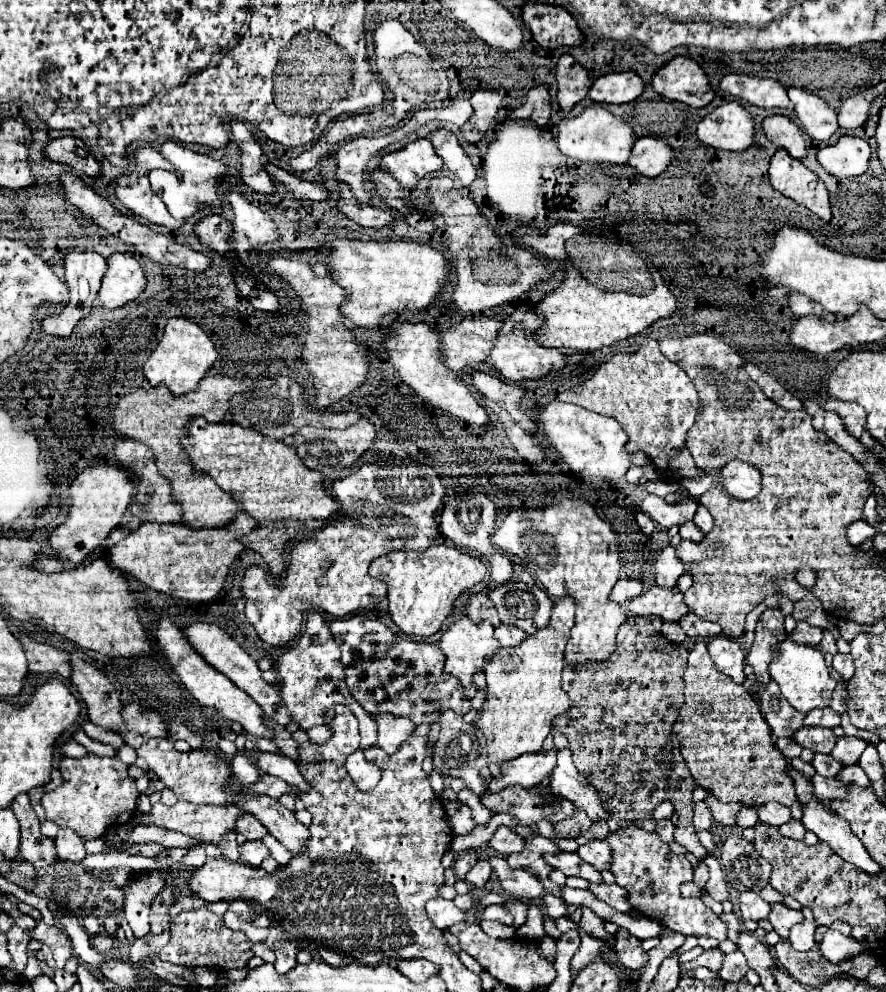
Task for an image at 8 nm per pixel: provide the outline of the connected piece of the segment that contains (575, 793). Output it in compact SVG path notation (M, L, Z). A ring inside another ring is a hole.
M570 750L558 752L558 762L550 774L550 788L558 796L574 802L578 808L586 808L590 812L590 820L606 820L608 812L598 804L598 794L594 788L586 784L586 778L576 770Z

